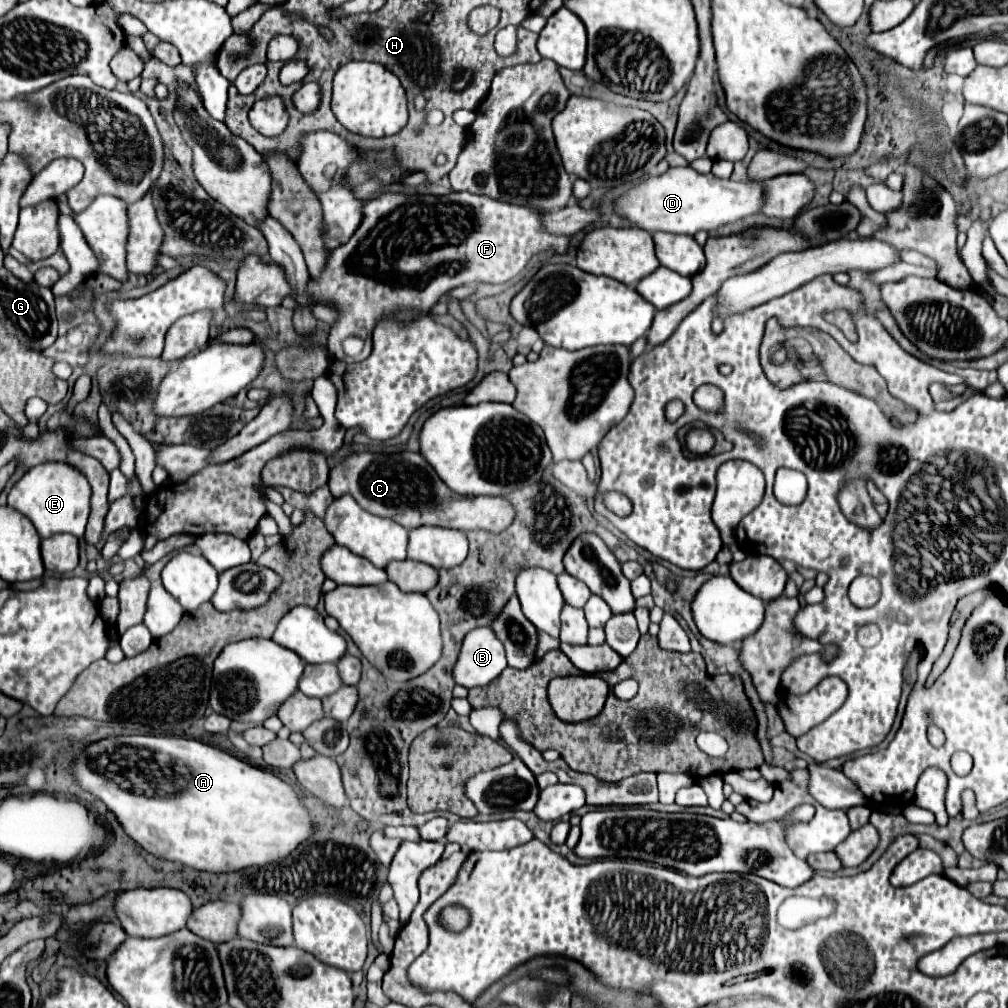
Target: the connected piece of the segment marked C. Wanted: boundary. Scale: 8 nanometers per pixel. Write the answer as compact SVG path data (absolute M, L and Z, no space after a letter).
M414 452L354 454L330 470L328 486L334 498L350 494L370 514L394 520L406 530L420 526L440 526L462 532L484 530L490 534L500 534L516 518L516 508L502 496L460 496L452 492L436 474L436 470L428 466L428 460Z

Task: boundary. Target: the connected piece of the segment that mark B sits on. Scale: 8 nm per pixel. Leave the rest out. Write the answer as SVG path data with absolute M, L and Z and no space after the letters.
M476 628L466 634L456 662L454 680L464 688L486 686L506 668L504 646L492 628Z

